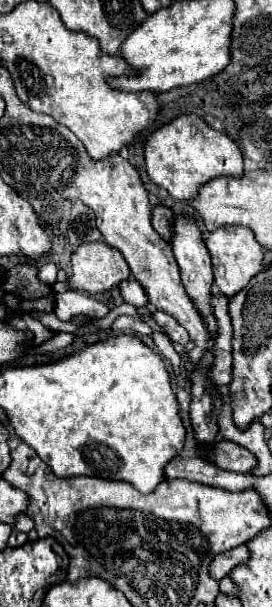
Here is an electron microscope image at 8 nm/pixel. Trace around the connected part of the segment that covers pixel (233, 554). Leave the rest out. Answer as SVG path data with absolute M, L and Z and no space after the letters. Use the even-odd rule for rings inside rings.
M241 544L237 548L231 548L219 556L215 556L215 560L211 562L209 574L217 580L221 580L223 576L227 576L237 564L245 564L245 560L249 558L249 548L247 544Z

